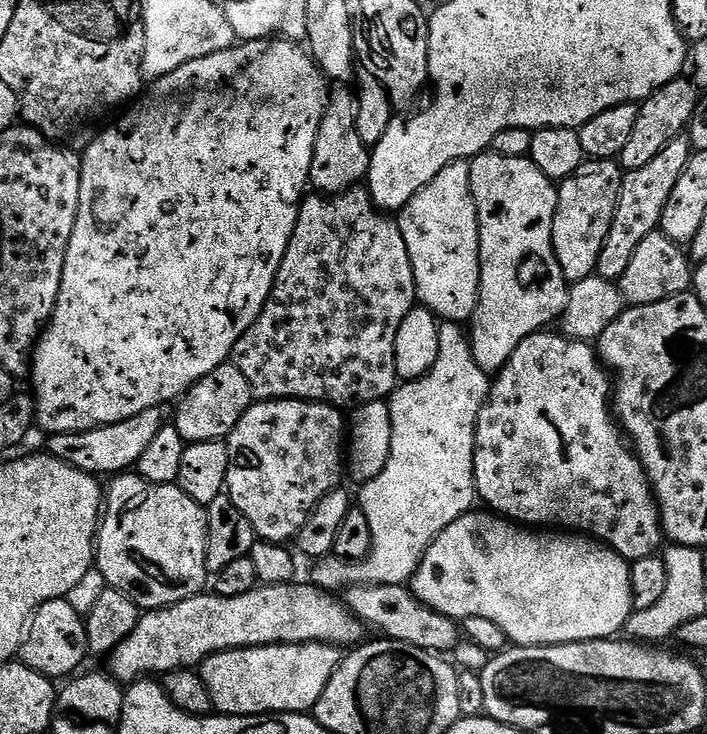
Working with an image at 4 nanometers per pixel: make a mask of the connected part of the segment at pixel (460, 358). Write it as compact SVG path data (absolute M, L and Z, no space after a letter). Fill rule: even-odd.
M467 335L438 338L438 362L419 380L401 383L390 397L388 409L392 415L392 449L390 458L378 478L363 481L358 506L370 522L372 546L362 560L336 560L336 584L340 590L357 584L407 585L426 550L436 536L458 518L473 511L477 503L474 482L474 454L476 453L476 419L480 407L488 398L489 373L476 365L472 346Z

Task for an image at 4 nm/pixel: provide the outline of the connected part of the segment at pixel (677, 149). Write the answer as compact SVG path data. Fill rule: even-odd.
M677 138L669 142L657 156L650 158L646 166L633 172L624 172L618 206L614 210L614 222L610 226L610 234L606 234L602 254L598 254L595 275L604 280L618 282L622 274L626 274L626 266L630 266L630 258L634 258L638 242L659 229L662 210L666 208L666 198L670 198L670 190L674 190L674 182L678 182L678 174L682 174L689 155L689 141Z

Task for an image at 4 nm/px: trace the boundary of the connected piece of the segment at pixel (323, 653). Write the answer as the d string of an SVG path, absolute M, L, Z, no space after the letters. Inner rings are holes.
M267 644L261 648L234 648L230 652L216 652L199 665L200 677L210 690L213 709L226 716L271 716L281 712L308 714L315 709L326 682L336 673L342 652L334 644Z

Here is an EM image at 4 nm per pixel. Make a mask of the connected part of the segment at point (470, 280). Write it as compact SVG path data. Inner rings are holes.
M456 160L434 178L398 213L400 233L406 242L410 262L414 266L416 293L419 301L431 309L437 317L454 322L469 321L476 312L477 294L480 288L480 223L476 203L470 190L471 163Z

